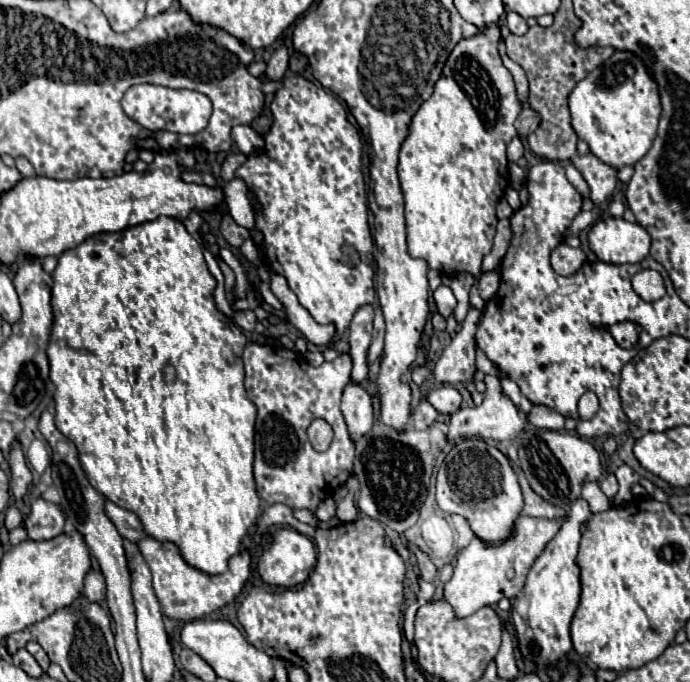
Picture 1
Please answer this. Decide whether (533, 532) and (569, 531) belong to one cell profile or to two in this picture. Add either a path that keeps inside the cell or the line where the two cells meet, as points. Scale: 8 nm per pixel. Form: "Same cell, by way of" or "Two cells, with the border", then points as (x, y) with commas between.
Two cells, with the border (512, 600), (521, 593), (532, 564), (542, 554), (546, 544), (558, 533), (563, 519)

